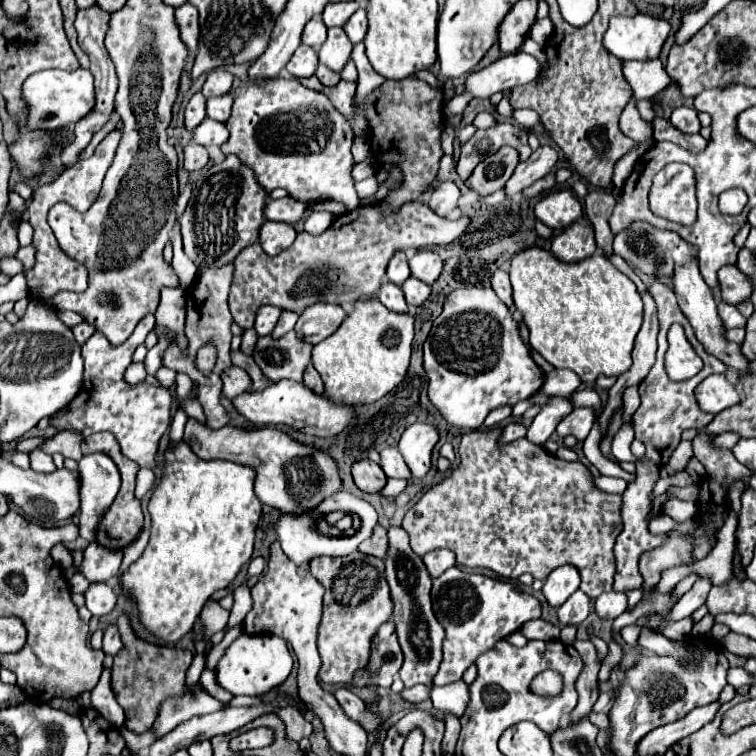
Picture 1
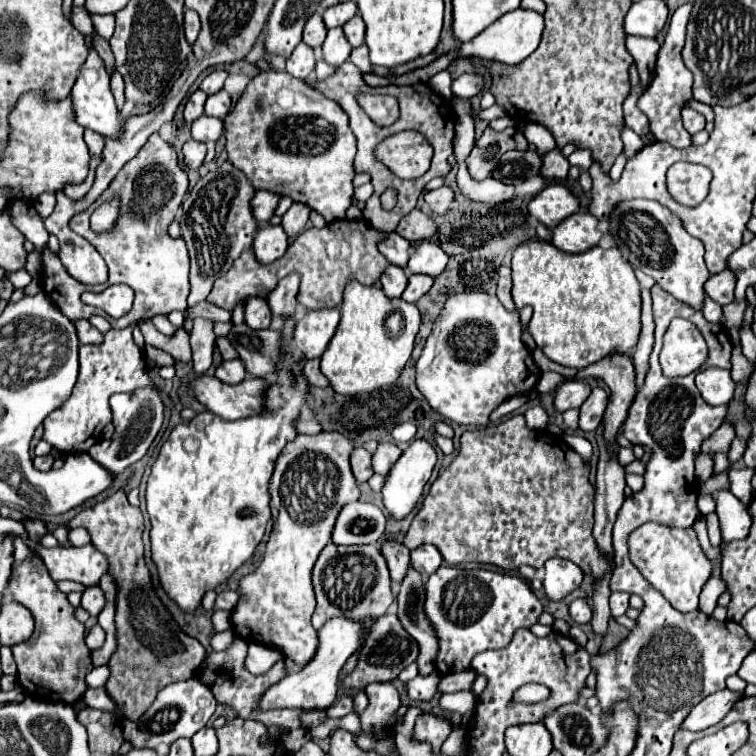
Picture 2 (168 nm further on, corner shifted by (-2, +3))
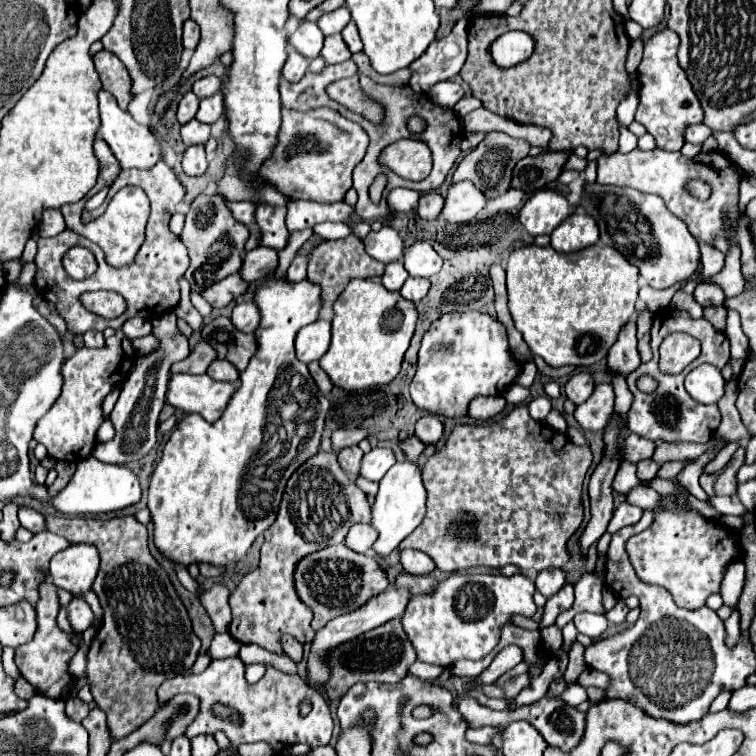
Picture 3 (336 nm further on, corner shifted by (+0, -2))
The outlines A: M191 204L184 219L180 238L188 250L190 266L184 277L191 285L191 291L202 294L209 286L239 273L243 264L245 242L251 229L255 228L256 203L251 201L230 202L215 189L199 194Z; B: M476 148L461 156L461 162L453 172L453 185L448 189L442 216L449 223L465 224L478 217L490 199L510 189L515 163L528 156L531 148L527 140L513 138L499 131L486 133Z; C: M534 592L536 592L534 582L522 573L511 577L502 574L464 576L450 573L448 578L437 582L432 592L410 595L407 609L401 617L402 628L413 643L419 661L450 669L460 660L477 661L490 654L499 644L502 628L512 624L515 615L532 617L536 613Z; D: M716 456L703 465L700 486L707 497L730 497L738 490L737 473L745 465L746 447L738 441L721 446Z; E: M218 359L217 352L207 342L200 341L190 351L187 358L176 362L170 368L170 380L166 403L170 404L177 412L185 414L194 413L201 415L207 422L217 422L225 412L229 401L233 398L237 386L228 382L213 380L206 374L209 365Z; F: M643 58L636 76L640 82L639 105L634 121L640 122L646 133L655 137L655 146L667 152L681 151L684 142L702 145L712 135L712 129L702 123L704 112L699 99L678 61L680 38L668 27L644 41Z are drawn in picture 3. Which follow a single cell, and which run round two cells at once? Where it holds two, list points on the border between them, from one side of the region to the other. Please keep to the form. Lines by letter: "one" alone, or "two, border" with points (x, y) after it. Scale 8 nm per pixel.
A: two, border (228, 201), (227, 207), (232, 214), (251, 228)
B: two, border (454, 183), (468, 179), (489, 199)
C: one
D: two, border (741, 444), (732, 453), (728, 462), (720, 469), (714, 473), (704, 475)
E: two, border (205, 374), (178, 372), (170, 375)
F: two, border (701, 123), (691, 123), (684, 130), (685, 141)

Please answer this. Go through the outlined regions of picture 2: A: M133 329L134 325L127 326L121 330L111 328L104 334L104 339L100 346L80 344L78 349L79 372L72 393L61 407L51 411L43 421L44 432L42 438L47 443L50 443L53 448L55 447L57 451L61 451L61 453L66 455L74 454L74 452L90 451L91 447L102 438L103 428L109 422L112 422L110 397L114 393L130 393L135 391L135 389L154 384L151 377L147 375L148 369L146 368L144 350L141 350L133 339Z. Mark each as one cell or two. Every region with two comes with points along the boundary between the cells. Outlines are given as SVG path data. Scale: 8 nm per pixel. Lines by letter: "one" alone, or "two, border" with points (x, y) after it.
A: one

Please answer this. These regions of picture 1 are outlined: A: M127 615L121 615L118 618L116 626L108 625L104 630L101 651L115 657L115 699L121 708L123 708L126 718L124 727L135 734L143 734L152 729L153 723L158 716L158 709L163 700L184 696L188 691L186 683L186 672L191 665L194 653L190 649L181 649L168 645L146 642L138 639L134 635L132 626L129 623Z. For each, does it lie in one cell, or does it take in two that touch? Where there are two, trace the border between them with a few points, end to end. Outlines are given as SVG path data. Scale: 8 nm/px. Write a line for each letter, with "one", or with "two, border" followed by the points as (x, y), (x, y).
A: two, border (117, 626), (123, 647), (115, 656)

